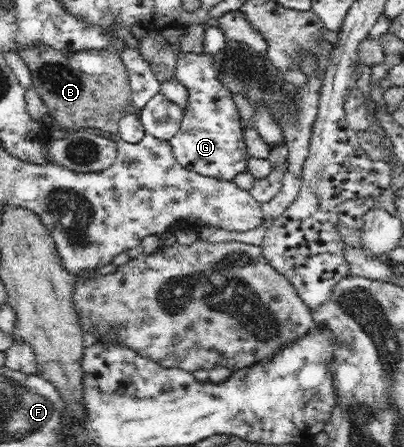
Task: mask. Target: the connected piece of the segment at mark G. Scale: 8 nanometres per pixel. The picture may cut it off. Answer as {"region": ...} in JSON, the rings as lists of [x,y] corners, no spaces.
{"region":[[[179,52],[175,69],[176,79],[189,92],[187,111],[182,111],[179,132],[169,139],[173,154],[181,166],[201,175],[233,181],[237,173],[247,169],[247,146],[242,132],[242,120],[232,94],[219,80],[210,53]]]}

